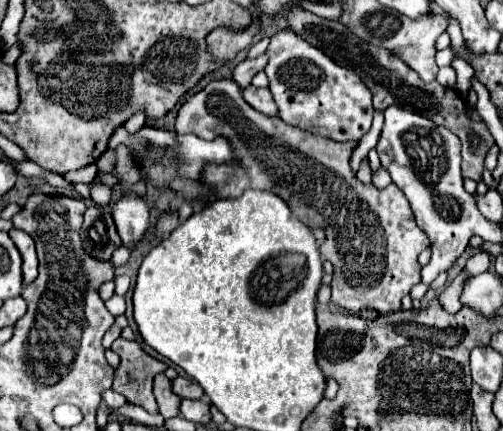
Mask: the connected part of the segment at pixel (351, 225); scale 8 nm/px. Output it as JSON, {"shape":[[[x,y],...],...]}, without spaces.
{"shape":[[[232,78],[212,80],[200,92],[186,98],[186,102],[178,110],[176,118],[178,132],[192,132],[202,136],[204,140],[212,140],[214,136],[226,136],[236,154],[238,166],[216,166],[208,164],[204,182],[216,190],[218,198],[240,196],[248,188],[270,190],[286,200],[290,210],[294,210],[306,226],[316,226],[326,232],[326,242],[320,246],[320,254],[324,260],[334,264],[334,280],[332,280],[332,304],[338,306],[346,314],[358,314],[364,310],[374,310],[378,316],[386,316],[390,312],[402,310],[402,298],[410,294],[412,286],[416,286],[420,278],[418,254],[428,248],[426,234],[416,226],[414,214],[408,206],[406,196],[394,184],[384,190],[376,190],[372,184],[364,186],[350,170],[350,154],[356,148],[356,142],[334,142],[322,136],[314,136],[296,126],[286,124],[280,116],[266,116],[254,110],[242,98],[240,86]]]}

